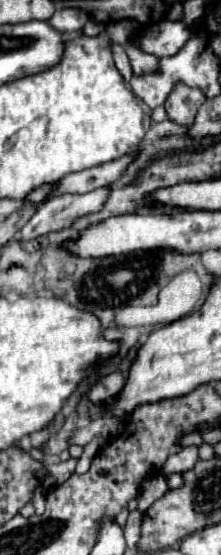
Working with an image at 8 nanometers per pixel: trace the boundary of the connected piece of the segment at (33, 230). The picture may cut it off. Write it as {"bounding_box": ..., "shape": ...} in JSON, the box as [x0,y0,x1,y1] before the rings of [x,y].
{"bounding_box":[20,188,108,240],"shape":[[[98,188],[88,194],[60,194],[44,202],[36,214],[20,230],[22,240],[32,240],[52,230],[68,228],[76,218],[98,212],[108,196],[108,188]]]}

